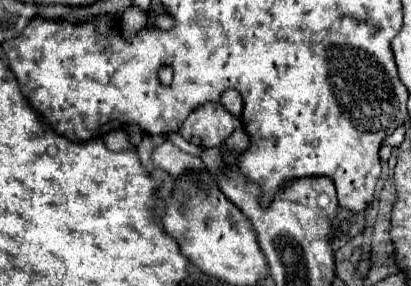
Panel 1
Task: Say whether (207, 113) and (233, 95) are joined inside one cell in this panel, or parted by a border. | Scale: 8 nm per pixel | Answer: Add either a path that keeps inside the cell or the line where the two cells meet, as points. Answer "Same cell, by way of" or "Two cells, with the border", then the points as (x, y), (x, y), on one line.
Two cells, with the border (220, 101), (220, 103), (223, 104), (223, 106), (225, 106), (225, 108), (229, 110), (229, 112), (232, 112), (235, 116), (242, 117)

